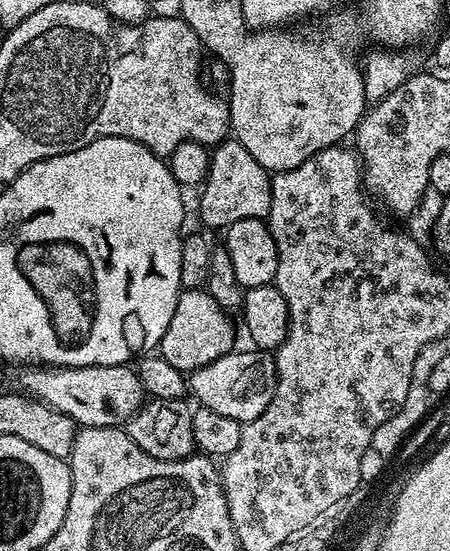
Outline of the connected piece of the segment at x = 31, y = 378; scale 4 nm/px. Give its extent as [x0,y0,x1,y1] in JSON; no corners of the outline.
[19,364,146,428]

